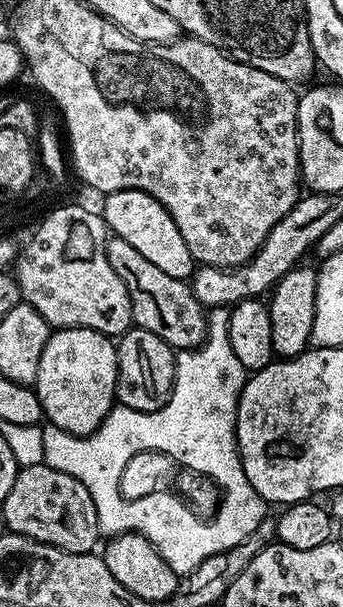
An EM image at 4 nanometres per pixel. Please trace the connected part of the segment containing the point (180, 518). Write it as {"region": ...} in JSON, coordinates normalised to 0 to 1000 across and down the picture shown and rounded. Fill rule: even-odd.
{"region":[[[653,504],[618,506],[603,517],[598,562],[569,577],[525,578],[513,593],[504,644],[475,672],[431,682],[332,667],[280,715],[198,715],[184,705],[140,699],[122,700],[120,710],[128,766],[195,778],[195,784],[219,784],[219,791],[239,794],[277,824],[286,848],[364,840],[353,853],[367,875],[397,875],[431,886],[493,932],[519,942],[548,942],[592,921],[659,909],[697,898],[723,880],[743,878],[773,853],[778,829],[732,804],[691,748],[691,661],[714,638],[720,613],[685,580],[673,580],[668,511]],[[423,735],[493,741],[528,755],[528,761],[574,768],[574,784],[633,781],[633,794],[668,807],[656,840],[630,840],[621,855],[595,860],[536,834],[531,822],[490,811],[423,811],[359,834],[341,824],[341,783],[379,746]]]}

